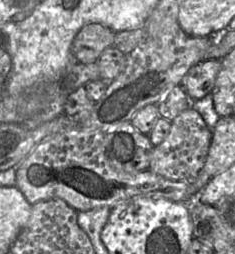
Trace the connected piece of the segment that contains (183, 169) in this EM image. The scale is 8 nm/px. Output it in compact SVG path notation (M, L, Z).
M188 108L171 122L171 129L165 140L154 146L149 170L166 179L194 184L205 165L212 141L213 131L203 117L193 108Z

